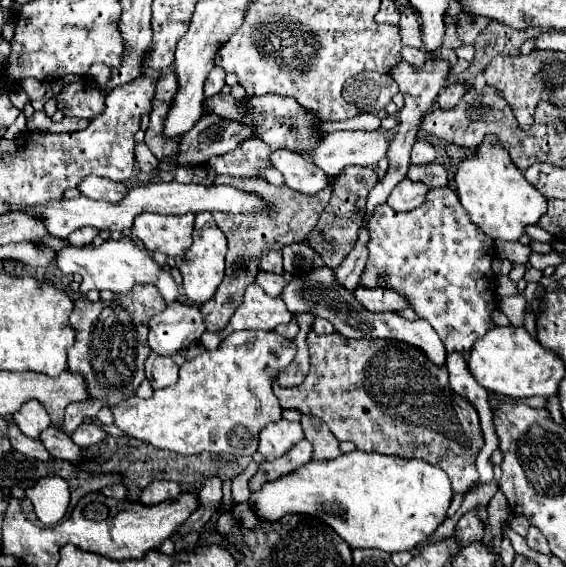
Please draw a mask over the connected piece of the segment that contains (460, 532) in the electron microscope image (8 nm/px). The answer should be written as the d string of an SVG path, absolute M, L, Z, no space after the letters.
M470 511L466 513L454 529L454 537L460 539L460 549L466 547L472 541L480 541L484 537L484 525L478 519L478 511Z

